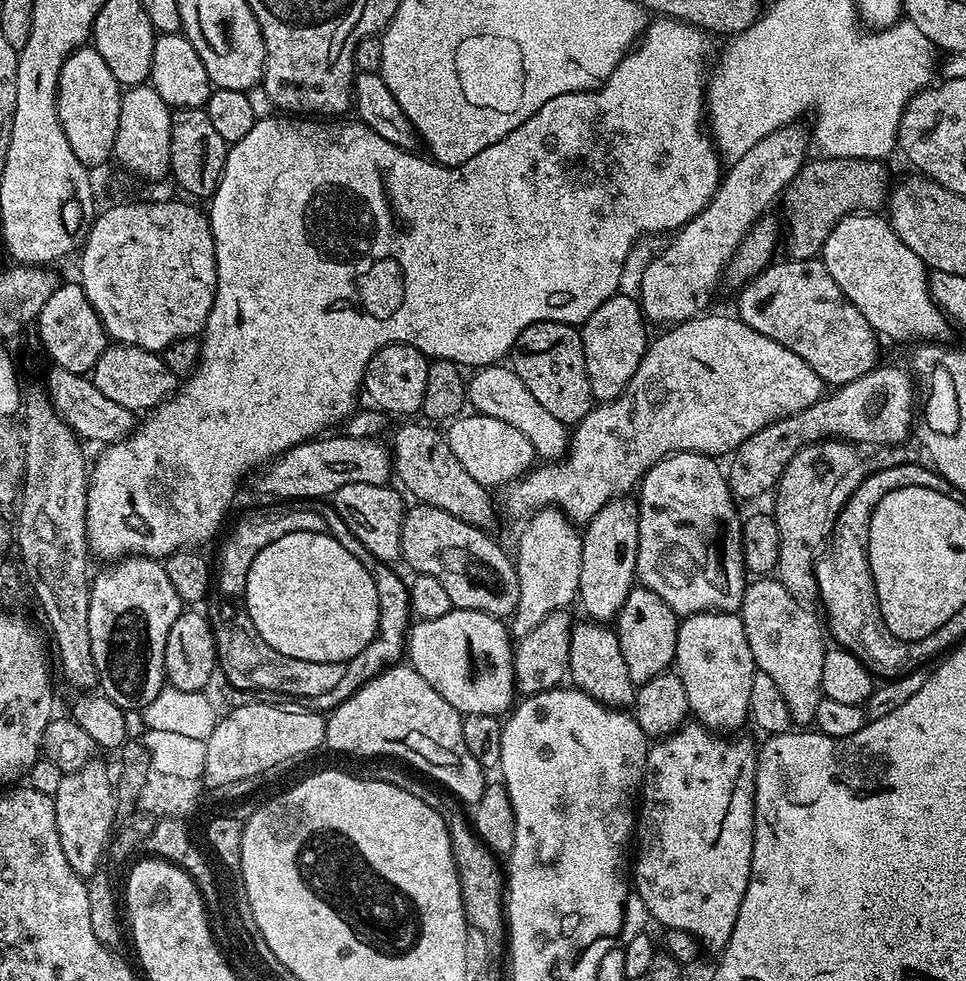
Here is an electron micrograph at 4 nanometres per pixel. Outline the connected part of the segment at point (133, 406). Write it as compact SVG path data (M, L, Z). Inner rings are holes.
M113 343L105 348L92 366L90 379L94 386L98 386L98 390L102 390L102 394L106 394L106 398L118 402L118 406L129 408L134 414L155 408L169 399L178 387L178 378L166 366L163 355L129 344Z

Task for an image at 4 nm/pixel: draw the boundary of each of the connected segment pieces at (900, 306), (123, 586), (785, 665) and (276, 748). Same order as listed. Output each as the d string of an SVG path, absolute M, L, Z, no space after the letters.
M857 214L842 218L830 230L822 249L822 259L830 278L838 282L842 294L870 322L881 337L911 342L932 342L950 327L949 321L928 290L929 269L894 234L891 224L880 214Z
M126 556L113 568L116 569L109 576L104 572L97 576L95 573L90 580L90 654L94 654L102 695L119 708L143 710L166 686L166 634L170 634L170 626L174 626L180 616L182 601L170 578L166 578L166 570L159 559Z
M756 578L745 587L738 609L757 669L765 672L773 682L778 682L778 690L782 698L786 698L786 710L790 710L790 718L796 726L808 726L815 721L818 702L822 699L820 683L826 632L821 617L816 617L808 608L811 607L794 598L780 580Z
M240 704L233 712L225 716L223 713L206 742L203 783L212 788L224 788L227 784L248 780L259 772L268 772L287 760L308 756L320 747L323 749L327 719L307 707L292 707L296 708L279 708L276 704Z

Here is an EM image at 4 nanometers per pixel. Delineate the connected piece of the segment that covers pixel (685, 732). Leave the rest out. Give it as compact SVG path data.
M685 722L680 725L676 731L671 732L669 736L659 737L649 747L648 757L646 758L646 766L644 767L644 778L642 781L642 791L638 796L638 815L634 820L634 845L636 844L636 884L634 880L634 892L639 895L646 904L646 910L649 911L651 919L660 924L664 924L665 929L673 928L674 930L686 930L686 934L690 934L705 949L708 948L713 954L719 953L730 942L730 934L734 930L734 922L738 922L738 910L742 906L742 898L746 894L746 886L750 882L750 866L752 865L752 855L754 854L754 814L756 813L756 753L758 751L757 741L752 741L748 736L737 735L735 738L725 738L723 735L717 734L710 728L704 727L699 722Z

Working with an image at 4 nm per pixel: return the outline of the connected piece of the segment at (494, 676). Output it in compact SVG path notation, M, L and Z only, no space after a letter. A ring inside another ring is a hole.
M453 608L442 618L417 619L406 641L407 663L464 716L486 714L500 718L513 707L512 696L517 695L513 651L509 625L501 617L469 608Z

